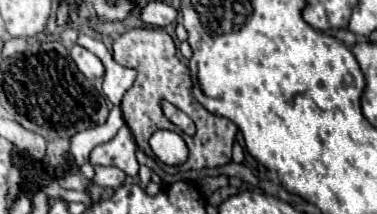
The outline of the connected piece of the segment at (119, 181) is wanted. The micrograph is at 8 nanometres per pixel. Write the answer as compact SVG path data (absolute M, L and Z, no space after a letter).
M96 166L96 178L94 182L100 184L100 186L110 186L110 188L118 188L124 184L126 180L126 174L116 168L116 166Z

